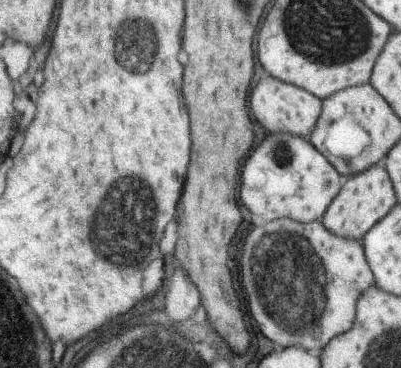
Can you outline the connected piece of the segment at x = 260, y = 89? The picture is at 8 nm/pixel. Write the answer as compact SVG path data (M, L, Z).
M272 76L258 82L254 88L254 98L250 98L250 106L254 106L256 120L270 132L270 134L290 134L305 139L316 127L324 103L310 92L284 84Z

